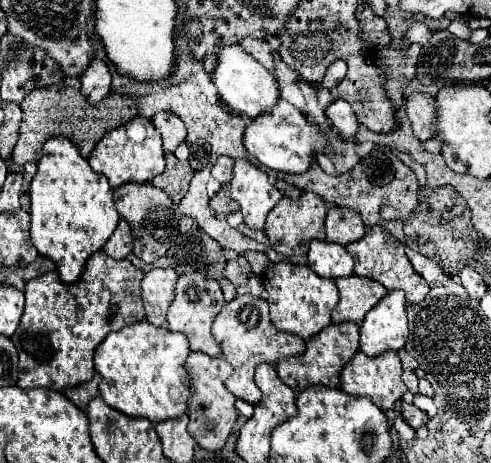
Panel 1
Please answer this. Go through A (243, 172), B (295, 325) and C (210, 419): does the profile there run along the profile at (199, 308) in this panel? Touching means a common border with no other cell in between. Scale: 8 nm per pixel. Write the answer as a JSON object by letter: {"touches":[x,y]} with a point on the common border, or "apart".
{"A":"apart","B":"apart","C":{"touches":[206,353]}}

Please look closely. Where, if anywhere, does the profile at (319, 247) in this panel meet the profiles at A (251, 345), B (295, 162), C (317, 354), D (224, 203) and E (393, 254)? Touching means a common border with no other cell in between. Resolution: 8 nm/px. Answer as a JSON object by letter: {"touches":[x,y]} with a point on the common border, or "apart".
{"A":"apart","B":"apart","C":"apart","D":"apart","E":{"touches":[350,256]}}

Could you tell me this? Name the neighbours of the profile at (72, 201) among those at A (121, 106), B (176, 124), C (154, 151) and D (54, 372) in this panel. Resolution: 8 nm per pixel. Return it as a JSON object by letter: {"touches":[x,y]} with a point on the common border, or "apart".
{"A":{"touches":[68,140]},"B":"apart","C":{"touches":[101,173]},"D":{"touches":[82,271]}}

